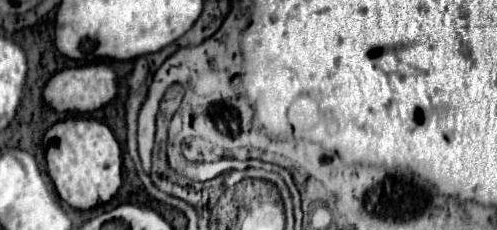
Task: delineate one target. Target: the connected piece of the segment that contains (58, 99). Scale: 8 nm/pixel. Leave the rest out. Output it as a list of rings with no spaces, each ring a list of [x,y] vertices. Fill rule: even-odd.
[[[86,65],[56,73],[44,87],[44,101],[56,111],[96,111],[118,95],[116,73],[108,65]]]

